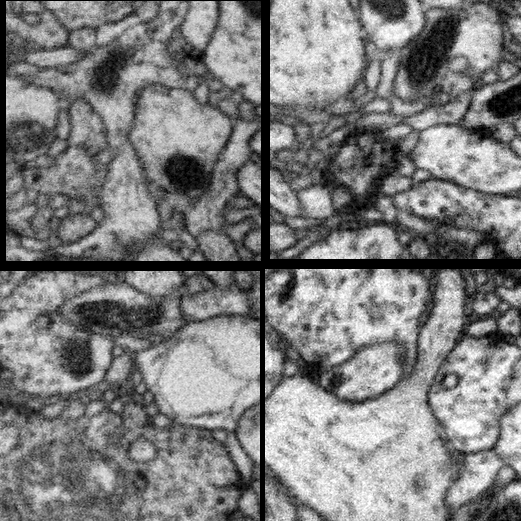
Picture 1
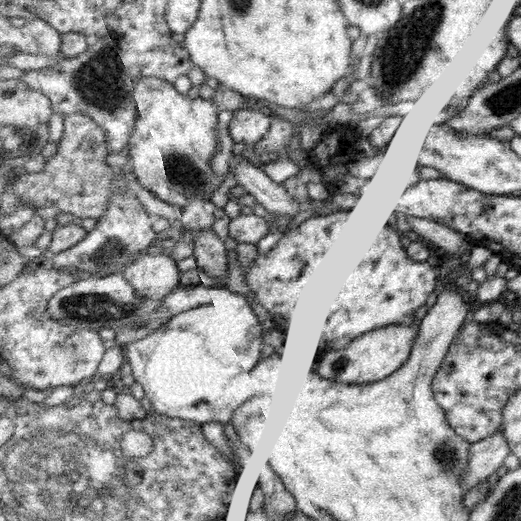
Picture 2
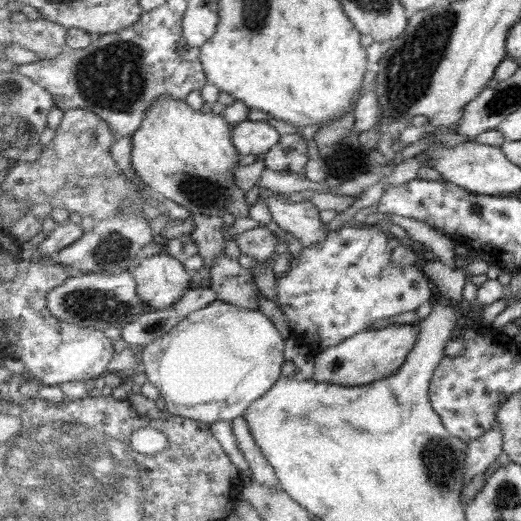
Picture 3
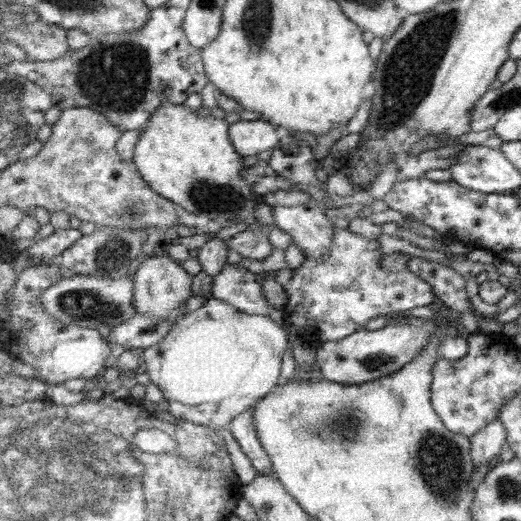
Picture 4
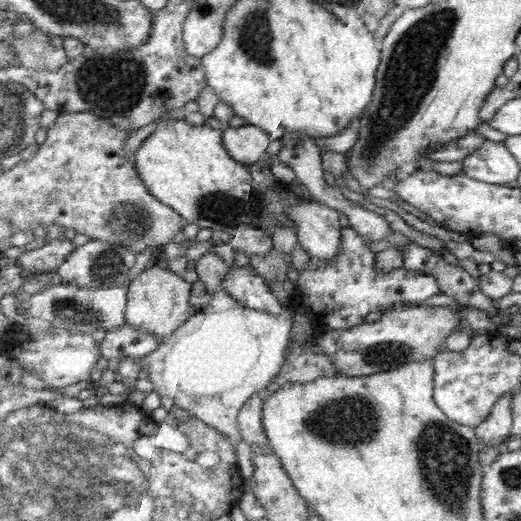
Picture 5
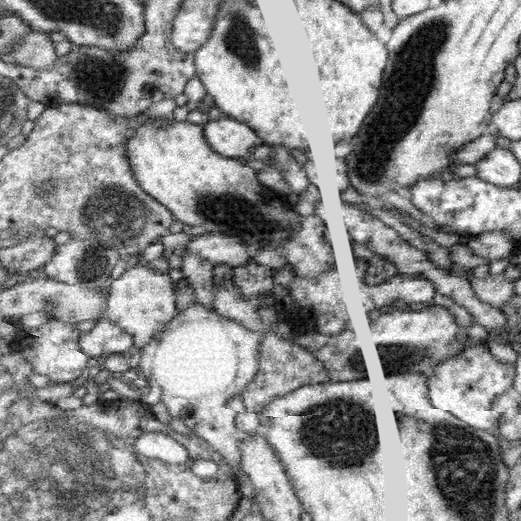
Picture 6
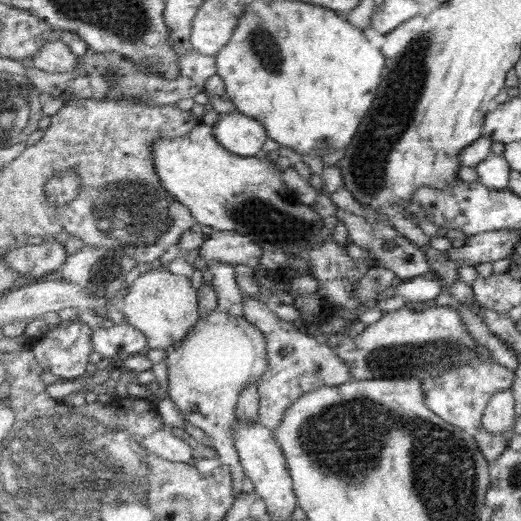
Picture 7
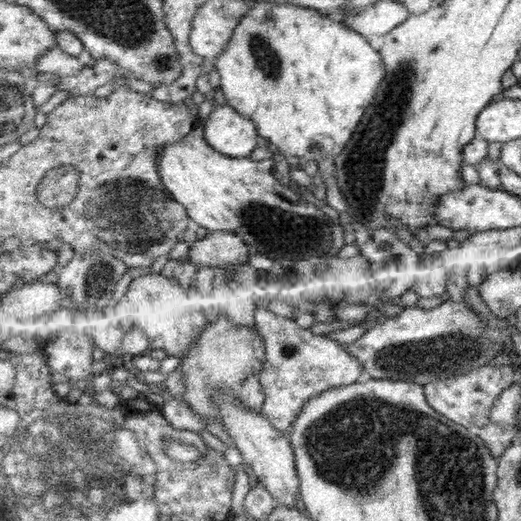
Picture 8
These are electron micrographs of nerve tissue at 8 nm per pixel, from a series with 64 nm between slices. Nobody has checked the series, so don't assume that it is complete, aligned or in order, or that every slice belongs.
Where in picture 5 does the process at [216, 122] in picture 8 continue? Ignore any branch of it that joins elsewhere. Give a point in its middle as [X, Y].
[248, 144]

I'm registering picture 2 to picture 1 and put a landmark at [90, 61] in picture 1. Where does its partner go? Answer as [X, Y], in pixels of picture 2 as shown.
[81, 65]

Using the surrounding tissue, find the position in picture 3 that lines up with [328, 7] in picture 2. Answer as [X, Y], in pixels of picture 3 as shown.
[338, 18]

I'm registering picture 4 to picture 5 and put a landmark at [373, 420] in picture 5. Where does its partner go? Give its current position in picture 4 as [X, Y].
[370, 427]

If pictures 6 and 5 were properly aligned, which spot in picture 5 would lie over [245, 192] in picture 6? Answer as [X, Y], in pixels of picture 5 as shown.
[264, 185]

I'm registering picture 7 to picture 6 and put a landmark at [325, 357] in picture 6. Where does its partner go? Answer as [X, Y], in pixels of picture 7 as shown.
[339, 357]

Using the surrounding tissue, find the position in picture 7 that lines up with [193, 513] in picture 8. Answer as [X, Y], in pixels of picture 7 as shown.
[188, 513]

